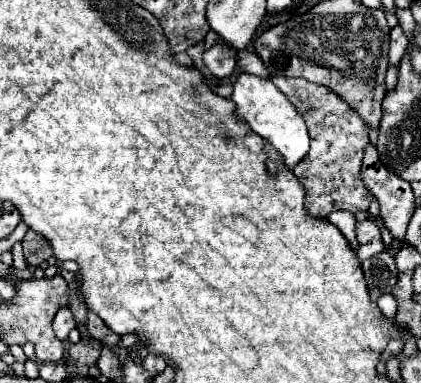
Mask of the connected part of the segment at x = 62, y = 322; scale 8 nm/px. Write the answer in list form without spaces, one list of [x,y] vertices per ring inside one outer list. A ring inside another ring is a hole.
[[[65,307],[65,309],[59,309],[59,311],[57,311],[57,317],[53,319],[53,331],[55,331],[57,339],[65,341],[67,335],[69,335],[69,331],[71,331],[73,327],[75,327],[75,319],[73,319],[71,311],[69,311],[67,307]]]

